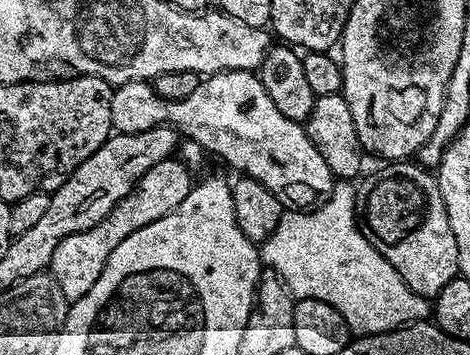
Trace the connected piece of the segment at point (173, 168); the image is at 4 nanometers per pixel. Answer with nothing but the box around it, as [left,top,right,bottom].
[50,159,194,301]

